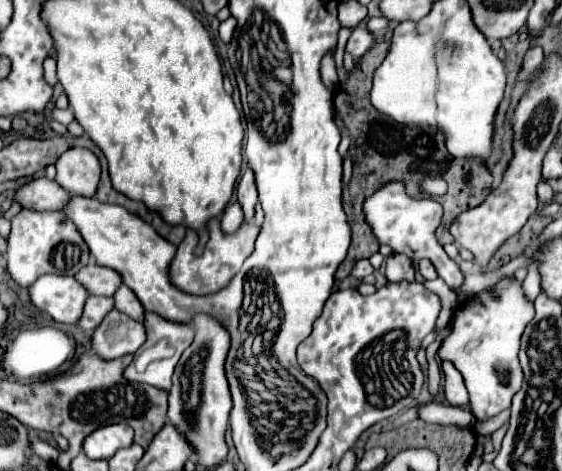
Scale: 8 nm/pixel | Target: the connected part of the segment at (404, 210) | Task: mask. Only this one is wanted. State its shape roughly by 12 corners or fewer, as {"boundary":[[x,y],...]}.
{"boundary":[[388,182],[364,200],[380,244],[428,258],[448,286],[458,264],[436,238],[442,206]]}

